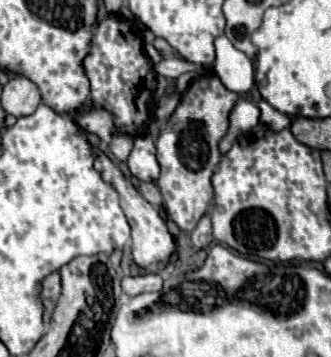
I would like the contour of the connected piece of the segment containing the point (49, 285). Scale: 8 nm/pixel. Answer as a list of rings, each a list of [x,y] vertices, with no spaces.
[[[50,273],[44,281],[42,281],[42,299],[52,299],[56,301],[60,297],[60,277],[58,273]]]

